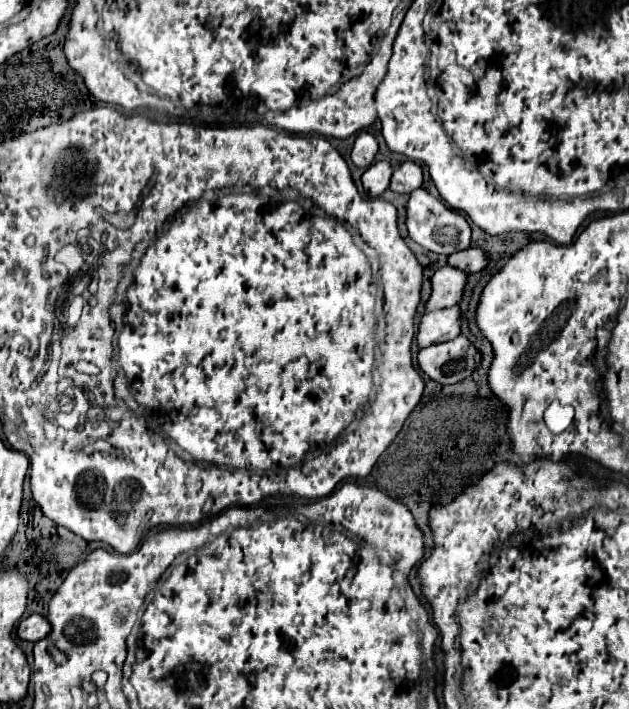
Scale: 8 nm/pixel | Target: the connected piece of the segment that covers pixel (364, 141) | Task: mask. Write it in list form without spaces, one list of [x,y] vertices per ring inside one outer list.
[[[362,131],[358,137],[356,137],[356,143],[354,143],[354,149],[352,149],[352,161],[356,167],[370,167],[374,157],[378,153],[378,143],[374,139],[374,135]]]

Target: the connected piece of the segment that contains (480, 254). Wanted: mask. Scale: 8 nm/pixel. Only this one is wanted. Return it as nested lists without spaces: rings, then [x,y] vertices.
[[[470,247],[466,251],[452,253],[448,263],[452,267],[458,267],[458,269],[466,271],[466,273],[478,273],[478,271],[482,271],[488,265],[488,253],[484,253],[482,249]]]

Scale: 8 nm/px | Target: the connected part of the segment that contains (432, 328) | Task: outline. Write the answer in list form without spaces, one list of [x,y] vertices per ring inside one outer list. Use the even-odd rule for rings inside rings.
[[[458,305],[450,309],[426,313],[420,321],[416,343],[420,347],[428,347],[434,343],[456,339],[460,335],[460,317],[462,317],[462,309]]]

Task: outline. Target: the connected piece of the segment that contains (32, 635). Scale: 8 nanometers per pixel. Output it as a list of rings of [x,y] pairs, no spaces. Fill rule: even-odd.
[[[30,615],[28,619],[22,619],[18,625],[18,637],[24,641],[40,641],[50,633],[48,619],[42,615]]]

